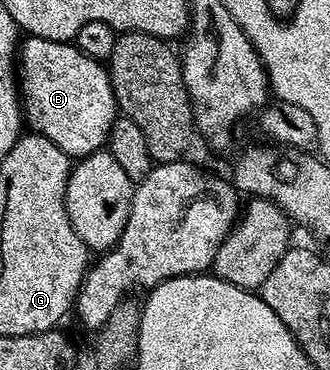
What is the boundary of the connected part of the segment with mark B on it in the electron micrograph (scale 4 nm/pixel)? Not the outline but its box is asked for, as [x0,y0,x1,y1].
[17,37,117,158]

